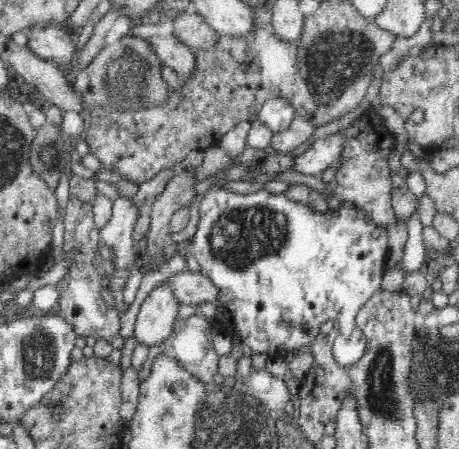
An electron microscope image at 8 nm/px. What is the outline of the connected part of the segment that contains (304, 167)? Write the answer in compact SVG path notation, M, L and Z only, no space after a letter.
M341 136L314 141L304 153L294 157L291 169L302 175L319 177L341 154Z

